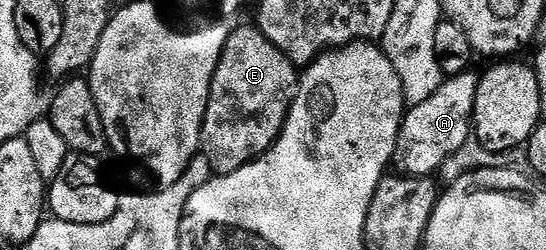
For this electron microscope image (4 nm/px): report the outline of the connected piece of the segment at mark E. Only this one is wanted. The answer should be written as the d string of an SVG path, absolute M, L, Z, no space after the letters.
M258 26L239 28L230 33L223 47L217 70L213 74L209 102L203 123L201 154L209 162L212 173L224 176L233 170L241 170L261 154L265 154L279 139L287 121L295 92L299 88L300 73L297 65L265 36Z

